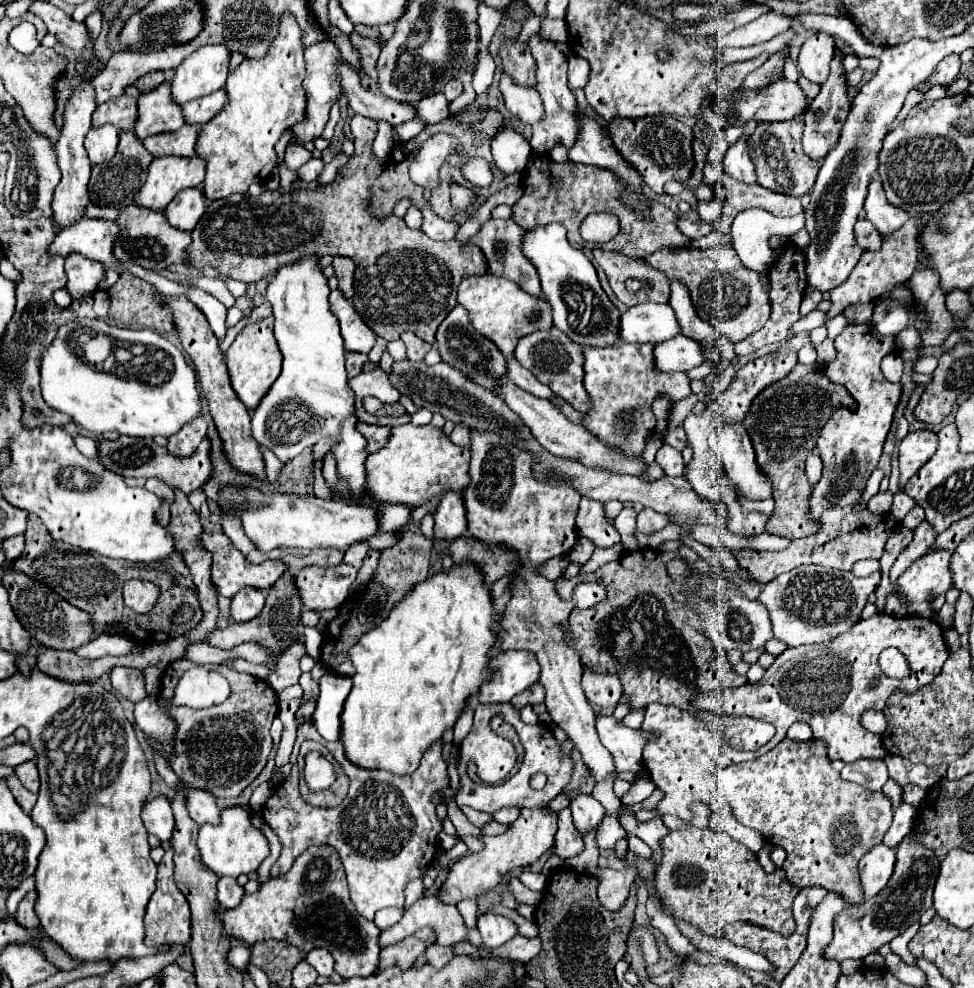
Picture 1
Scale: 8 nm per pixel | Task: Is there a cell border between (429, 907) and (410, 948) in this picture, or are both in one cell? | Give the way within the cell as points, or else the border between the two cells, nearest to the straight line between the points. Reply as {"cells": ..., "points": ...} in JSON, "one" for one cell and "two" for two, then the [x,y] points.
{"cells":"two","points":[[381,949],[400,943],[425,927],[432,929],[436,933],[437,942]]}

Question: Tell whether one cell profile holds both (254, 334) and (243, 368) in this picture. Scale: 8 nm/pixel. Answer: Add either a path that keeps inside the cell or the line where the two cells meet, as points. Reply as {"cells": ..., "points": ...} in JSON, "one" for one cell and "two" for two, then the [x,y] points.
{"cells":"one","points":[[249,351]]}

